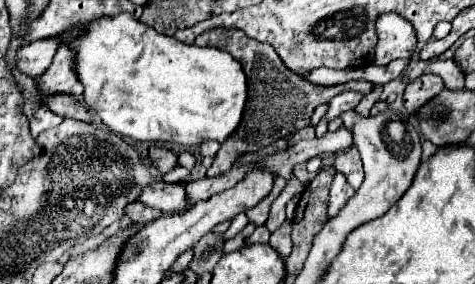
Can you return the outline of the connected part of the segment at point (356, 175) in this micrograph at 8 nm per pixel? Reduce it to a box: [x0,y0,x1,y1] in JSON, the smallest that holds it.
[333,146,363,190]

